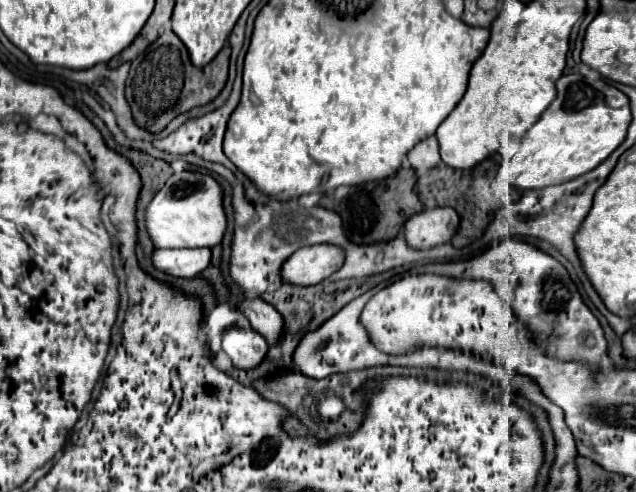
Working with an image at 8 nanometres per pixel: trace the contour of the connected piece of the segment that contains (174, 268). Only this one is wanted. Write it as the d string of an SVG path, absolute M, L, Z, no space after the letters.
M210 248L158 250L158 252L154 252L154 266L172 276L194 278L208 268L210 258L212 258Z

